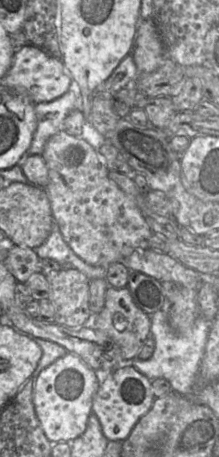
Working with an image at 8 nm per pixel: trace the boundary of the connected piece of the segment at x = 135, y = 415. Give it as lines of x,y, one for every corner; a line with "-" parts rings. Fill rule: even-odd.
134,367
113,370
100,384
92,403
92,412
97,416
102,432
109,441
124,441
134,426
151,408
154,402
151,381

